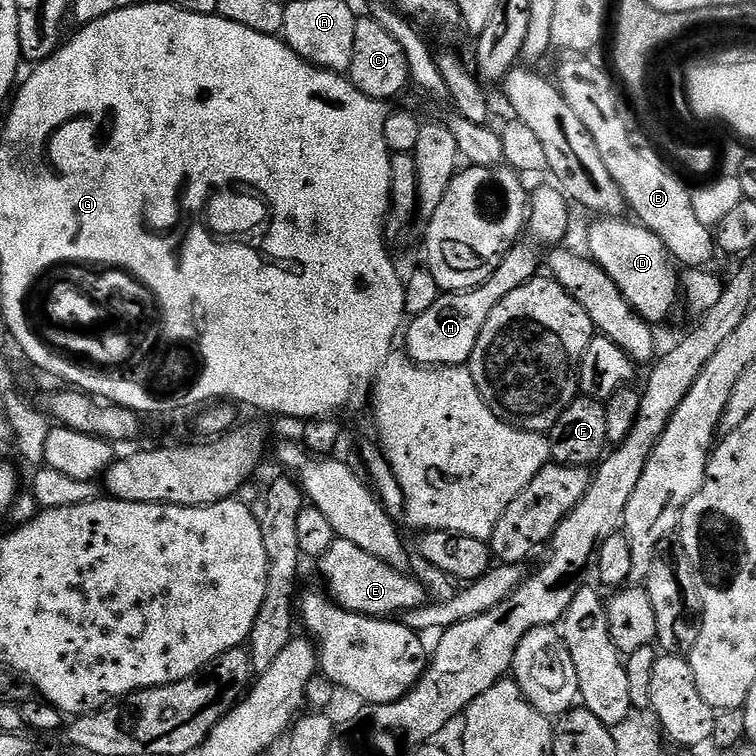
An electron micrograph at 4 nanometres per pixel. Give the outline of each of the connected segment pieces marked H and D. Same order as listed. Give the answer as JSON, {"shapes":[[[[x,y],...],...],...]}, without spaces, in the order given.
{"shapes":[[[[517,242],[505,254],[498,266],[498,270],[494,270],[494,274],[490,274],[490,278],[486,278],[486,282],[482,282],[468,292],[445,292],[434,302],[434,306],[430,307],[430,310],[411,317],[410,323],[406,328],[406,336],[408,332],[406,355],[417,366],[426,368],[459,368],[467,365],[469,358],[474,354],[474,346],[478,342],[478,334],[482,334],[482,326],[486,326],[486,318],[490,318],[490,310],[494,310],[494,306],[498,306],[498,302],[502,302],[502,298],[506,298],[506,294],[511,294],[513,290],[518,290],[518,286],[536,279],[541,271],[542,256],[536,253],[534,245],[524,243]]],[[[600,218],[595,222],[597,224],[588,232],[589,250],[587,249],[587,251],[590,253],[591,259],[595,260],[598,266],[602,266],[602,270],[606,270],[606,274],[610,274],[610,278],[614,278],[614,282],[618,286],[618,290],[622,290],[626,302],[630,302],[632,309],[643,320],[653,326],[659,325],[659,320],[666,319],[675,310],[676,304],[678,308],[678,301],[682,296],[682,276],[679,271],[676,273],[677,265],[669,256],[666,246],[662,246],[658,237],[640,222],[633,222],[628,218]]]]}

